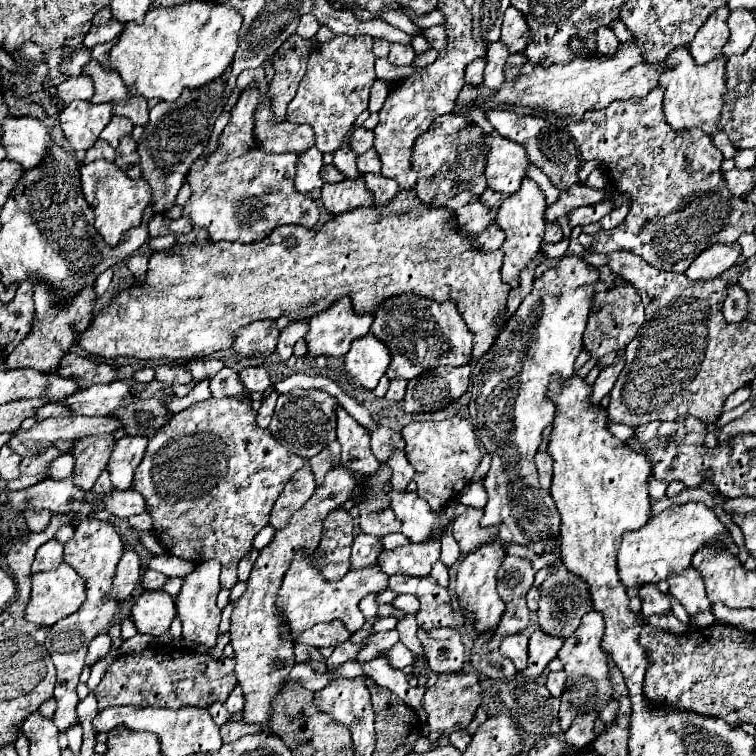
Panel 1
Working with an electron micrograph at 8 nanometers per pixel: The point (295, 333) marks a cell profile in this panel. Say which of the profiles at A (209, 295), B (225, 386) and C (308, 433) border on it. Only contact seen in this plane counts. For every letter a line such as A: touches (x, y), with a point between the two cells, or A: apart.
A: touches (298, 319)
B: apart
C: apart

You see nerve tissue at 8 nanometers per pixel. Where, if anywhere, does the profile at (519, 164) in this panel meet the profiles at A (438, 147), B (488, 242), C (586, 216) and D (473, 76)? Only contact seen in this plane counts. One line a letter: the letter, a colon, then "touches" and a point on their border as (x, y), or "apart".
A: touches (483, 161)
B: apart
C: apart
D: apart

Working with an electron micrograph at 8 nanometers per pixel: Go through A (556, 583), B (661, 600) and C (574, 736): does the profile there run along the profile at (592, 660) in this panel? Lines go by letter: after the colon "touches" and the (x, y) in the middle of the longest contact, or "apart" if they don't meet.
A: touches (579, 625)
B: apart
C: touches (579, 715)

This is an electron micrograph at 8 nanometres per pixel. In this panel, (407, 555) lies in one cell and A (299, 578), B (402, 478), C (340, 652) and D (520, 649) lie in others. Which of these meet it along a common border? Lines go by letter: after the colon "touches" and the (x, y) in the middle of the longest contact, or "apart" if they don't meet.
A: touches (382, 569)
B: apart
C: apart
D: apart

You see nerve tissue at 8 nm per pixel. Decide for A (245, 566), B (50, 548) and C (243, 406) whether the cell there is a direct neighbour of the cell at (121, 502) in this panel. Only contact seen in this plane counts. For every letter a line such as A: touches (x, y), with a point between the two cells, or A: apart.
A: apart
B: apart
C: touches (143, 497)

